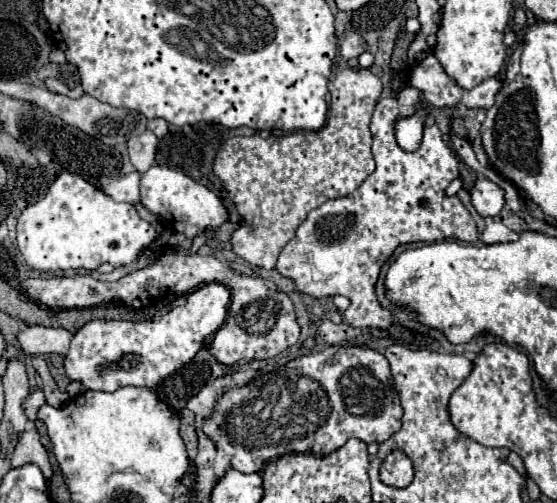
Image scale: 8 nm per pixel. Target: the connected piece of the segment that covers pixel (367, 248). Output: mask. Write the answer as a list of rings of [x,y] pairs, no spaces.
[[[404,85],[404,89],[396,97],[378,101],[370,123],[370,133],[374,137],[372,153],[376,159],[376,171],[348,197],[328,199],[324,205],[310,211],[306,221],[298,227],[296,235],[282,249],[280,259],[276,263],[278,273],[292,279],[296,291],[302,295],[310,295],[314,299],[324,299],[334,295],[348,297],[350,307],[346,311],[346,321],[352,327],[376,327],[376,329],[390,327],[392,313],[380,307],[374,295],[374,285],[378,281],[378,273],[382,265],[400,243],[418,243],[418,241],[432,243],[442,239],[456,239],[466,243],[478,241],[476,223],[466,211],[466,207],[460,203],[458,197],[446,197],[444,193],[444,189],[458,177],[458,159],[444,143],[440,129],[436,125],[426,125],[422,133],[420,149],[416,149],[416,153],[404,153],[404,149],[396,145],[396,117],[404,117],[404,113],[412,113],[412,109],[416,109],[416,101],[420,101],[420,93],[418,89],[408,85]]]

